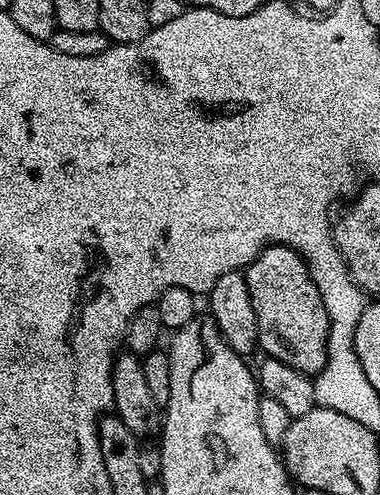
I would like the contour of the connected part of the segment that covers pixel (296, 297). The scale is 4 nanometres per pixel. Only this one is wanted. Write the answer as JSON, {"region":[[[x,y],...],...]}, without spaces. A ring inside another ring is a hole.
{"region":[[[269,245],[251,260],[245,276],[249,299],[253,299],[253,315],[257,315],[258,348],[264,349],[262,352],[268,357],[297,367],[297,371],[320,373],[327,358],[329,315],[303,256],[284,245]]]}

